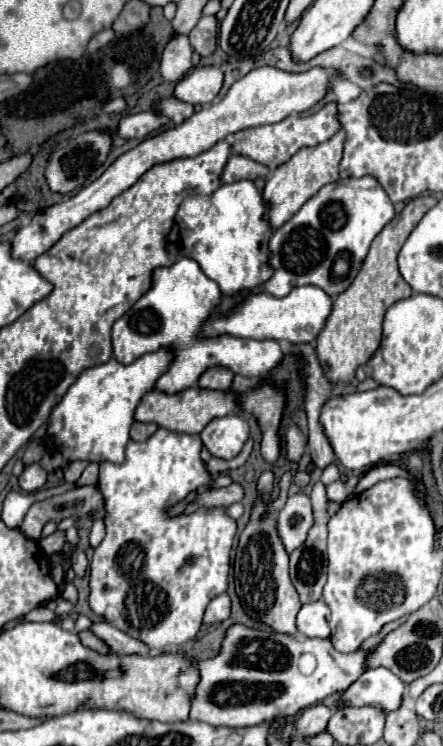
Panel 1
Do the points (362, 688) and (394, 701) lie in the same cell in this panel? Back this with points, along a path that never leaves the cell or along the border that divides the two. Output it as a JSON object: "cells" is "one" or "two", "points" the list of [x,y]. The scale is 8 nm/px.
{"cells":"one","points":[[377,695]]}

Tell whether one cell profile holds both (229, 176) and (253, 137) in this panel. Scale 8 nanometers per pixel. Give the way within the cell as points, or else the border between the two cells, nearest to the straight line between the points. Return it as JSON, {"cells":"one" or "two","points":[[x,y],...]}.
{"cells":"two","points":[[233,153],[247,156],[256,162],[261,162],[268,166],[272,172]]}

